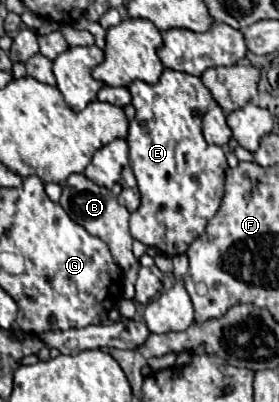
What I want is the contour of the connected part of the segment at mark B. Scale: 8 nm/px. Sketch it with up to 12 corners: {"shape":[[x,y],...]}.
{"shape":[[83,174],[63,184],[59,204],[109,246],[127,270],[129,212],[109,188]]}

